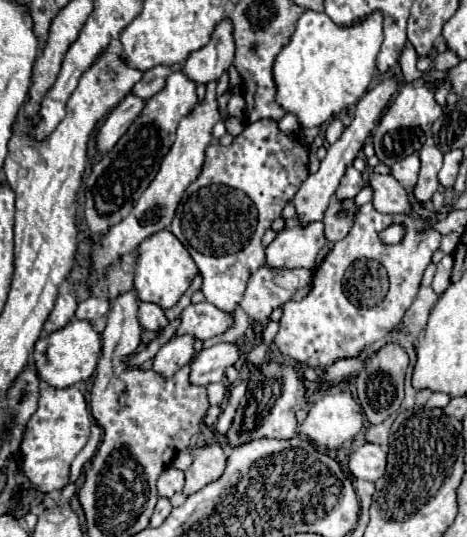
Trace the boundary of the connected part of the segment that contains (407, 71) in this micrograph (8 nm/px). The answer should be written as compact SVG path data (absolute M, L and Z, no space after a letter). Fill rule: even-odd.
M405 47L402 51L402 55L399 59L399 64L404 75L405 83L412 83L417 79L424 79L433 85L437 85L439 82L436 78L428 75L424 75L416 68L418 56L413 47Z

